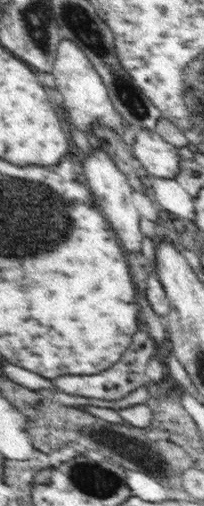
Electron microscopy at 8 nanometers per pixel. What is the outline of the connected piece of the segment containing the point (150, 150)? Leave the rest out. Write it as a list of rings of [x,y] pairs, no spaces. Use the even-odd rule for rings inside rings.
[[[142,129],[135,137],[129,155],[135,163],[147,170],[148,175],[174,179],[180,169],[180,155],[172,144],[155,131]]]

